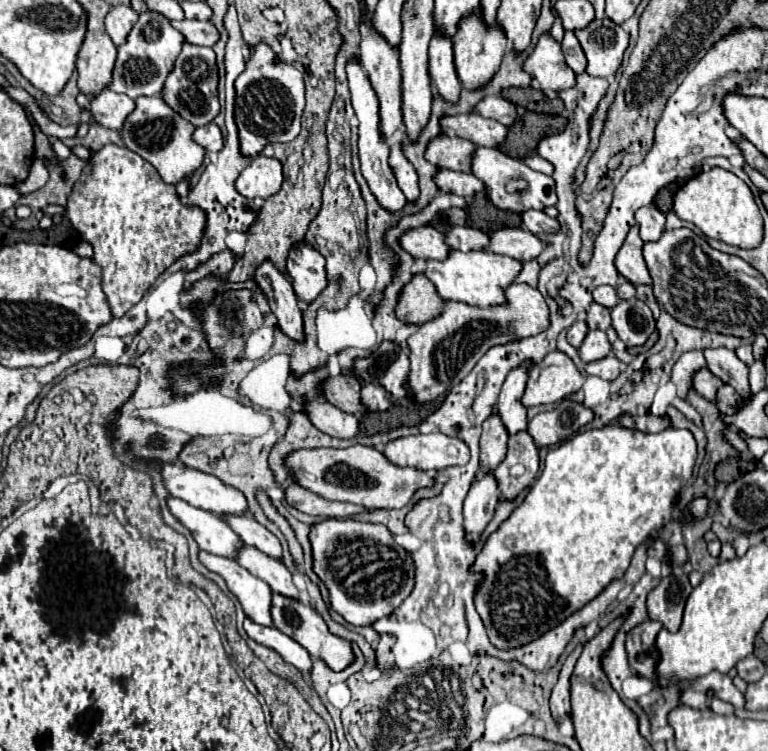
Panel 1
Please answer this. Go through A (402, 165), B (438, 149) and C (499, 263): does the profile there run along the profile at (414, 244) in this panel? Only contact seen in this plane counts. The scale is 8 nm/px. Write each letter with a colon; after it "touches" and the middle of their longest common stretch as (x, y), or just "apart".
A: apart
B: apart
C: touches (440, 259)

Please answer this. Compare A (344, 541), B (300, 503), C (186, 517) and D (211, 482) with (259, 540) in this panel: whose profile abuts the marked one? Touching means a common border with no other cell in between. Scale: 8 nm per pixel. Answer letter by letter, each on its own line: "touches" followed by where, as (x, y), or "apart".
A: apart
B: apart
C: touches (234, 531)
D: touches (234, 515)

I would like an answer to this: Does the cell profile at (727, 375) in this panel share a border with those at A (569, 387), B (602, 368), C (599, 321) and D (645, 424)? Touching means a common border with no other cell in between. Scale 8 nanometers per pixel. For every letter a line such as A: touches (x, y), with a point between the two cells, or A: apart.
A: apart
B: apart
C: apart
D: apart

